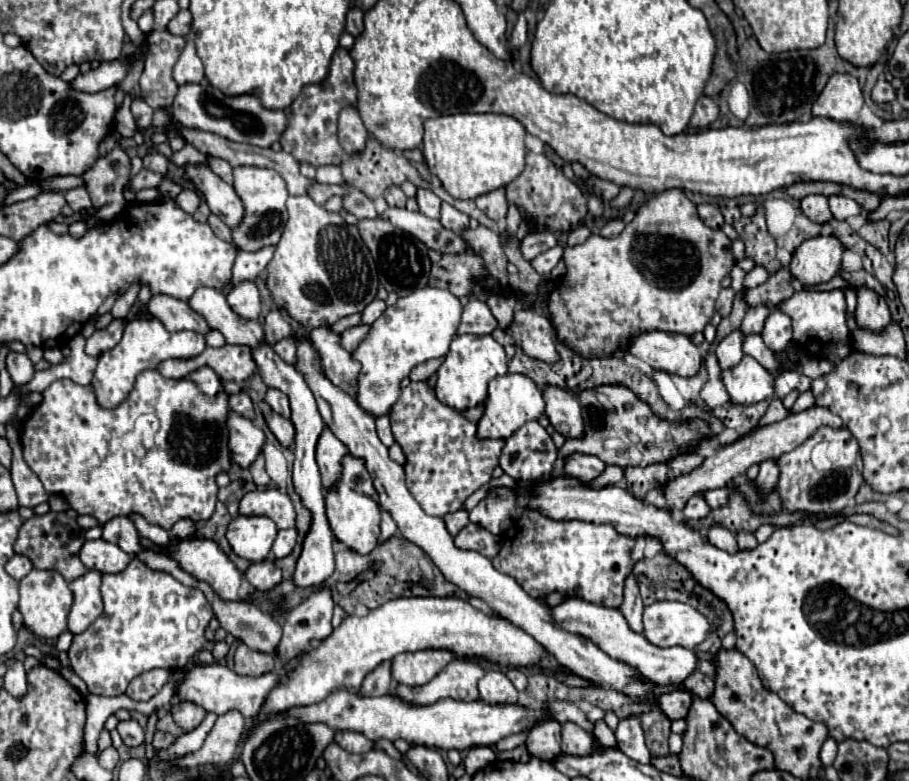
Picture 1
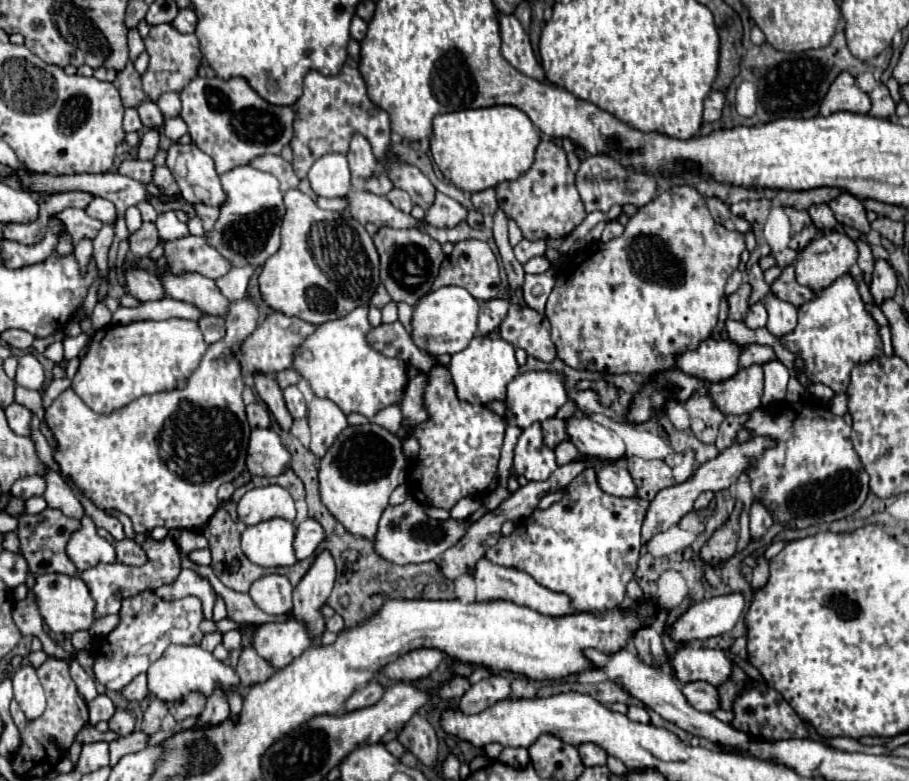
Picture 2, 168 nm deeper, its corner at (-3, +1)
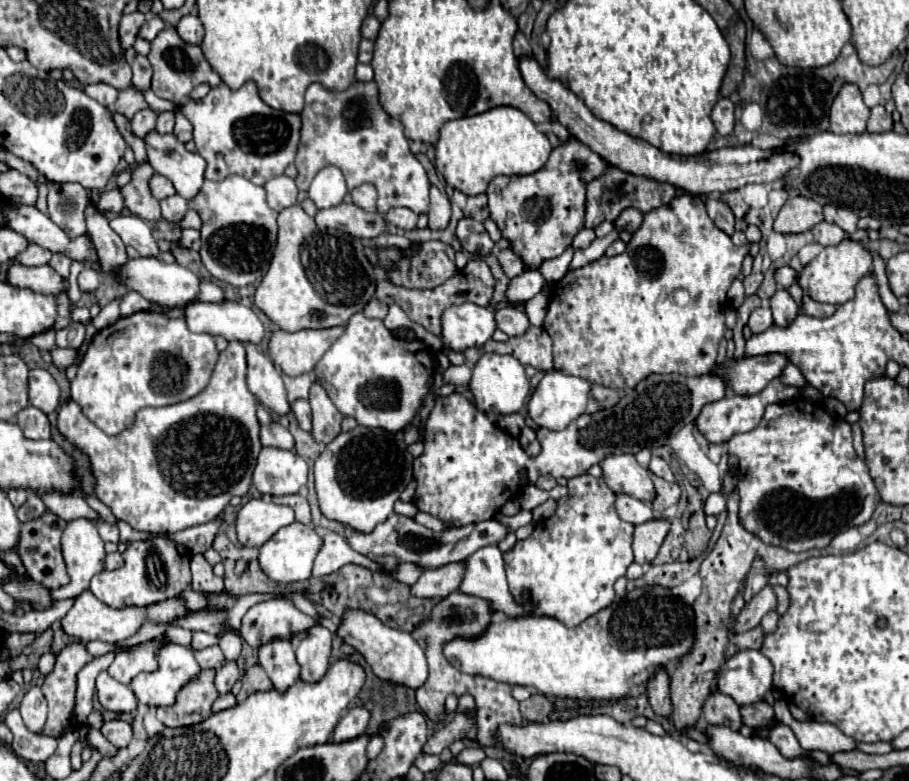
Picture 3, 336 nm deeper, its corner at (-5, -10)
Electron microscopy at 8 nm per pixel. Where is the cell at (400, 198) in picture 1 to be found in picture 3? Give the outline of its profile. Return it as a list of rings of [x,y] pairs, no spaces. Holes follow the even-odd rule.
[[[396,207],[392,211],[386,213],[386,221],[390,221],[392,225],[400,227],[400,229],[416,229],[416,221],[418,221],[418,215],[406,207]]]

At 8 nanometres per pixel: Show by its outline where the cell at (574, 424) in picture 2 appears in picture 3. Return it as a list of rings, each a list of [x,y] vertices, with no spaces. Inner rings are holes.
[[[610,455],[600,463],[604,469],[604,481],[612,491],[630,495],[644,503],[654,501],[654,483],[646,467],[642,467],[634,455]]]

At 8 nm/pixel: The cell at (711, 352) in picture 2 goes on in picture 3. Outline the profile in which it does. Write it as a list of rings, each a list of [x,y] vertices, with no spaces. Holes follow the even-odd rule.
[[[780,353],[760,355],[760,357],[742,357],[728,359],[722,369],[714,369],[712,373],[724,377],[724,381],[738,395],[756,395],[760,393],[772,379],[780,377],[788,365],[788,357]]]

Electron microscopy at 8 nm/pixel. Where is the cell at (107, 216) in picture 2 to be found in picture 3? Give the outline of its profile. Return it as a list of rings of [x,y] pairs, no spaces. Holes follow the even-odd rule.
[[[120,215],[116,219],[110,221],[112,229],[122,237],[124,245],[132,245],[134,249],[138,249],[138,253],[142,257],[154,257],[160,259],[164,263],[174,263],[174,255],[170,251],[160,251],[156,239],[152,237],[150,227],[136,215]]]

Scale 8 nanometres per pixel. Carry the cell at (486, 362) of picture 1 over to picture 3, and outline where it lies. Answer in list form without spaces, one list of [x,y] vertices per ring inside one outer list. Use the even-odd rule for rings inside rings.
[[[484,353],[480,357],[480,361],[474,365],[474,375],[468,387],[474,393],[476,407],[488,417],[518,413],[526,405],[530,393],[530,381],[526,377],[524,365],[516,357],[500,355],[500,353]]]

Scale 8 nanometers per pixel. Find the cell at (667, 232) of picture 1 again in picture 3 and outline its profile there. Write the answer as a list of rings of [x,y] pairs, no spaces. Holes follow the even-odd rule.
[[[678,195],[664,207],[646,213],[622,255],[600,257],[594,263],[566,273],[558,285],[552,285],[544,329],[554,341],[554,369],[612,389],[636,387],[652,373],[708,375],[716,363],[718,343],[726,331],[726,291],[740,273],[746,255],[748,245],[736,247],[712,223],[704,199],[698,195]]]

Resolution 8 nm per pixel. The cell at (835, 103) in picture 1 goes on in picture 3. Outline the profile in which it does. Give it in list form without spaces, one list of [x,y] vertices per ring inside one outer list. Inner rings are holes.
[[[846,83],[836,95],[830,109],[832,133],[864,133],[870,109],[862,101],[862,93],[856,85]]]

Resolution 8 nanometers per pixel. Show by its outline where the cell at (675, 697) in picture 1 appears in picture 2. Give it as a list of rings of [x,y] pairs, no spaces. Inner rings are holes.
[[[690,682],[690,684],[682,686],[682,694],[686,696],[686,700],[692,708],[698,708],[702,712],[712,712],[718,708],[718,692],[712,684]]]

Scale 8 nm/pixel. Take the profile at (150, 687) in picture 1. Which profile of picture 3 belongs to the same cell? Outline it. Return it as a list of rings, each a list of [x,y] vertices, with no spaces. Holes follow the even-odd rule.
[[[106,671],[96,677],[96,695],[104,709],[114,713],[134,713],[136,711],[136,695],[132,689],[116,679],[112,679]]]

